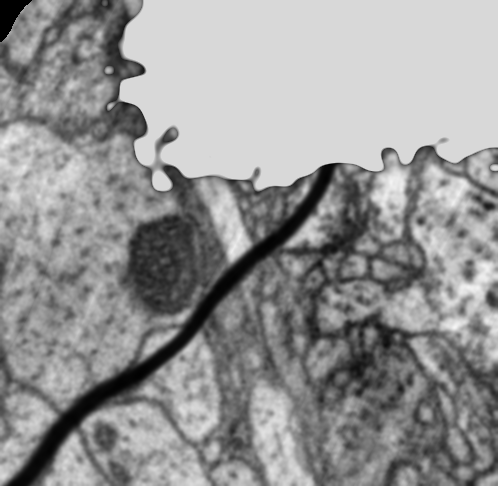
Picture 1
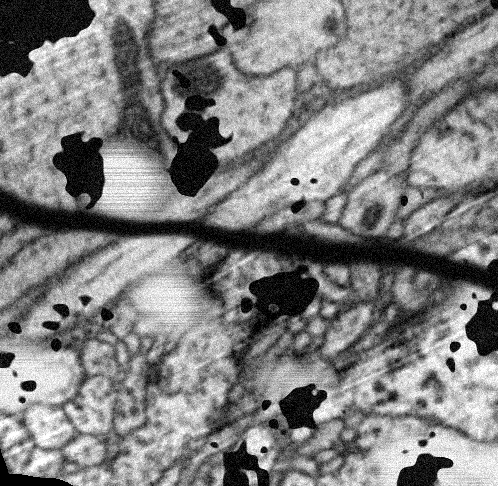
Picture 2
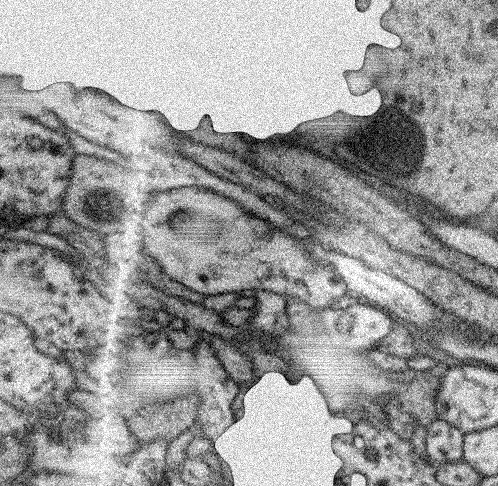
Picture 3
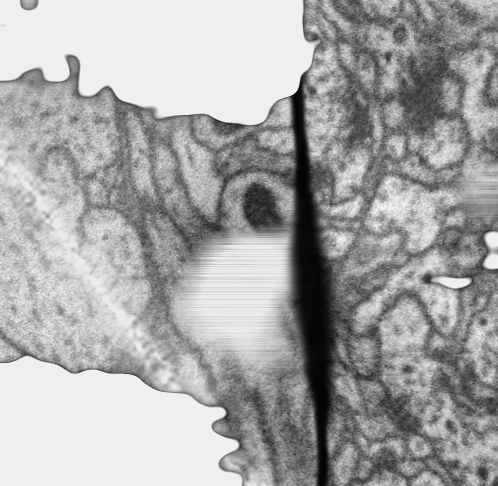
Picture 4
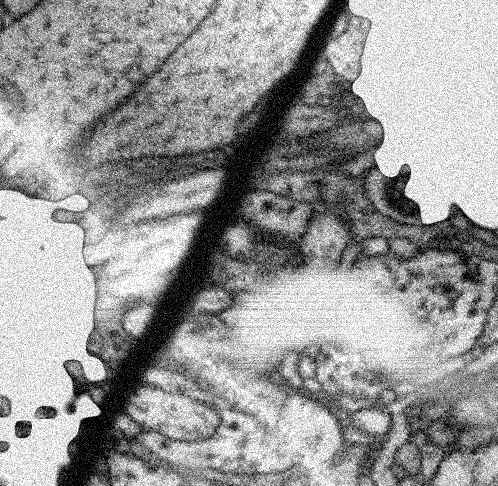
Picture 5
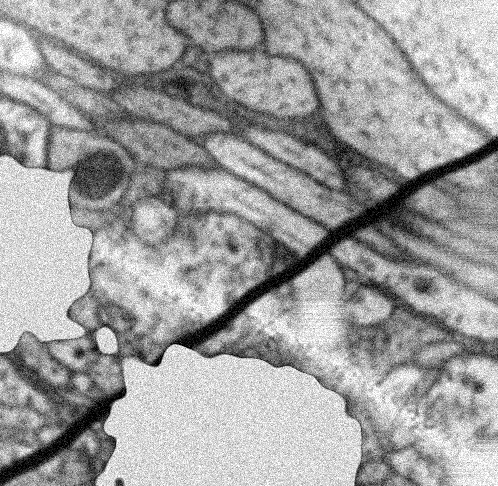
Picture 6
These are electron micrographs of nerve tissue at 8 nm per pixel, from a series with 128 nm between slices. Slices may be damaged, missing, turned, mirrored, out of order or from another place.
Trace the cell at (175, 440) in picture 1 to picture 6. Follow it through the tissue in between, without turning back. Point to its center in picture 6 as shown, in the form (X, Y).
(217, 24)

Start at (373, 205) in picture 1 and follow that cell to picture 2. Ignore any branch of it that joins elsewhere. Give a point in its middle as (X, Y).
(340, 335)

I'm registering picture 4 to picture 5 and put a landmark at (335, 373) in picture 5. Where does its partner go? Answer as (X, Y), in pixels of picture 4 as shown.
(351, 184)

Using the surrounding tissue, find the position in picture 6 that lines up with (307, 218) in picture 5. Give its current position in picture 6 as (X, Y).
(174, 225)

